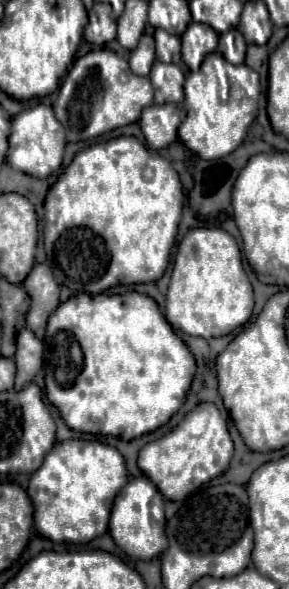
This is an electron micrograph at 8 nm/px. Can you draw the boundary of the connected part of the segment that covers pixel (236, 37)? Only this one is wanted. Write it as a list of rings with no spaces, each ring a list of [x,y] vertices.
[[[230,29],[220,35],[218,51],[230,61],[230,63],[244,63],[246,53],[246,41],[238,29]]]

